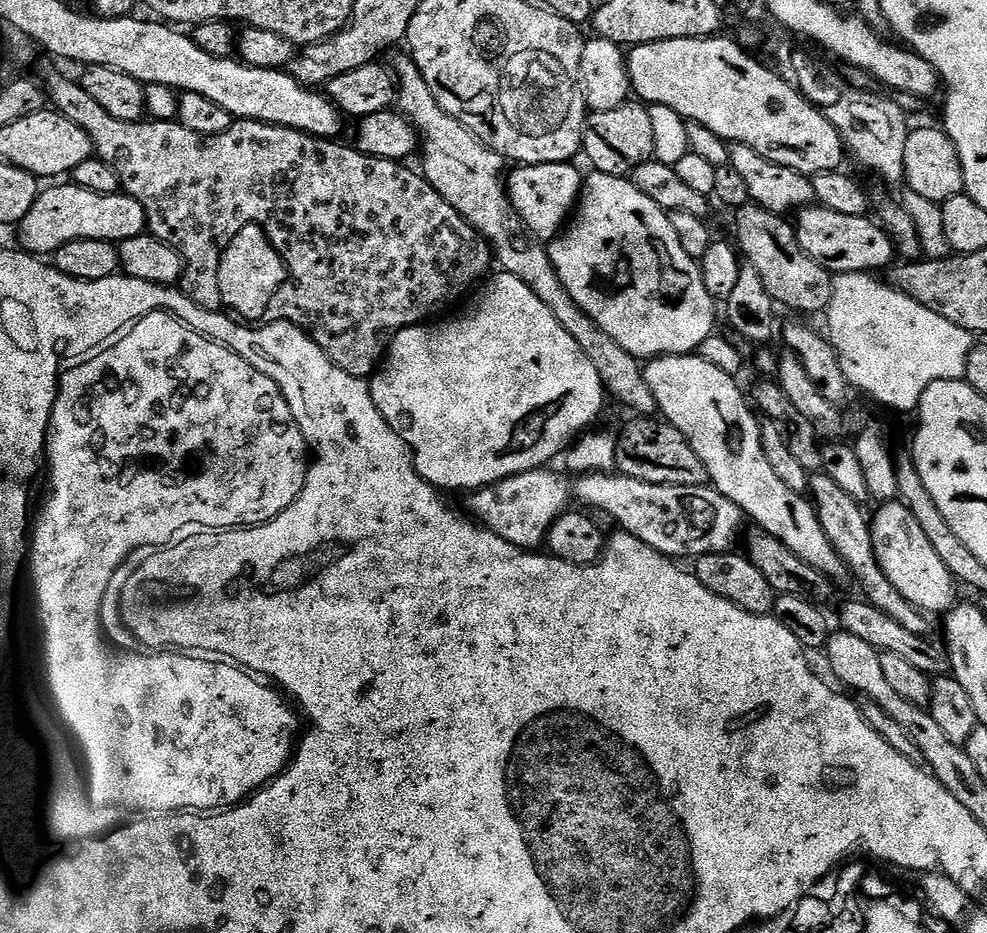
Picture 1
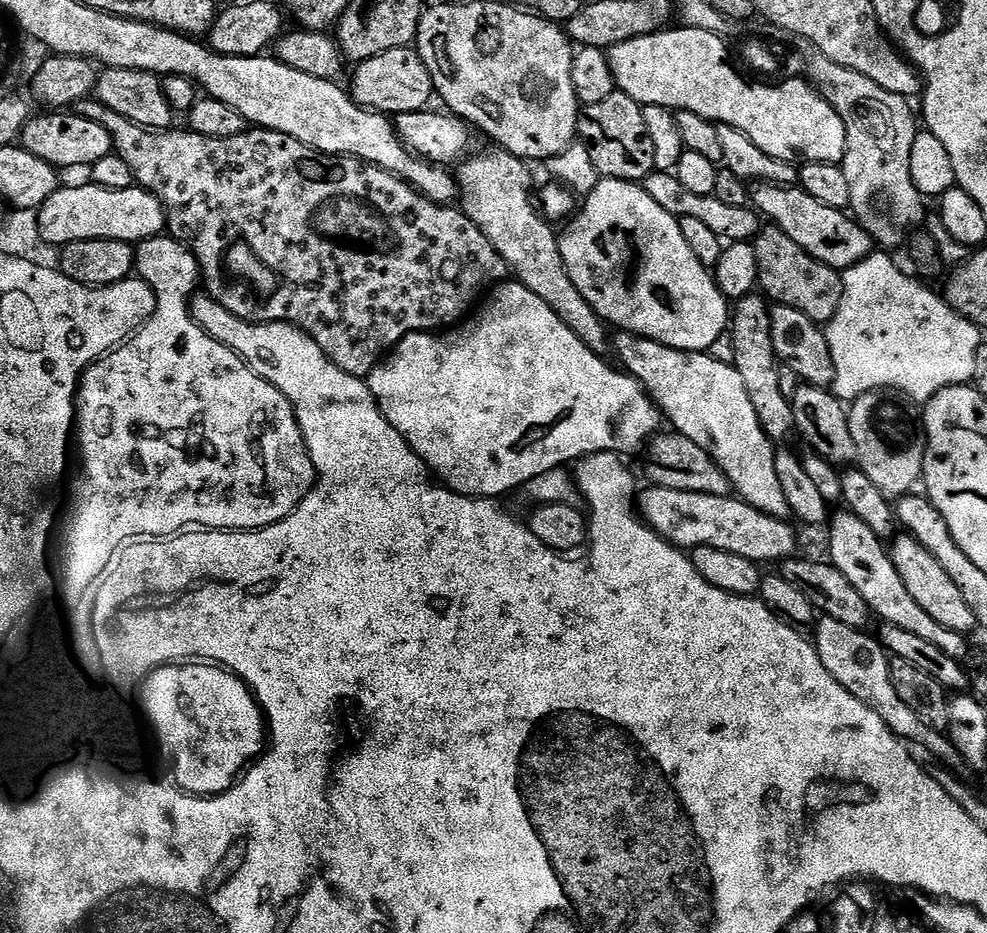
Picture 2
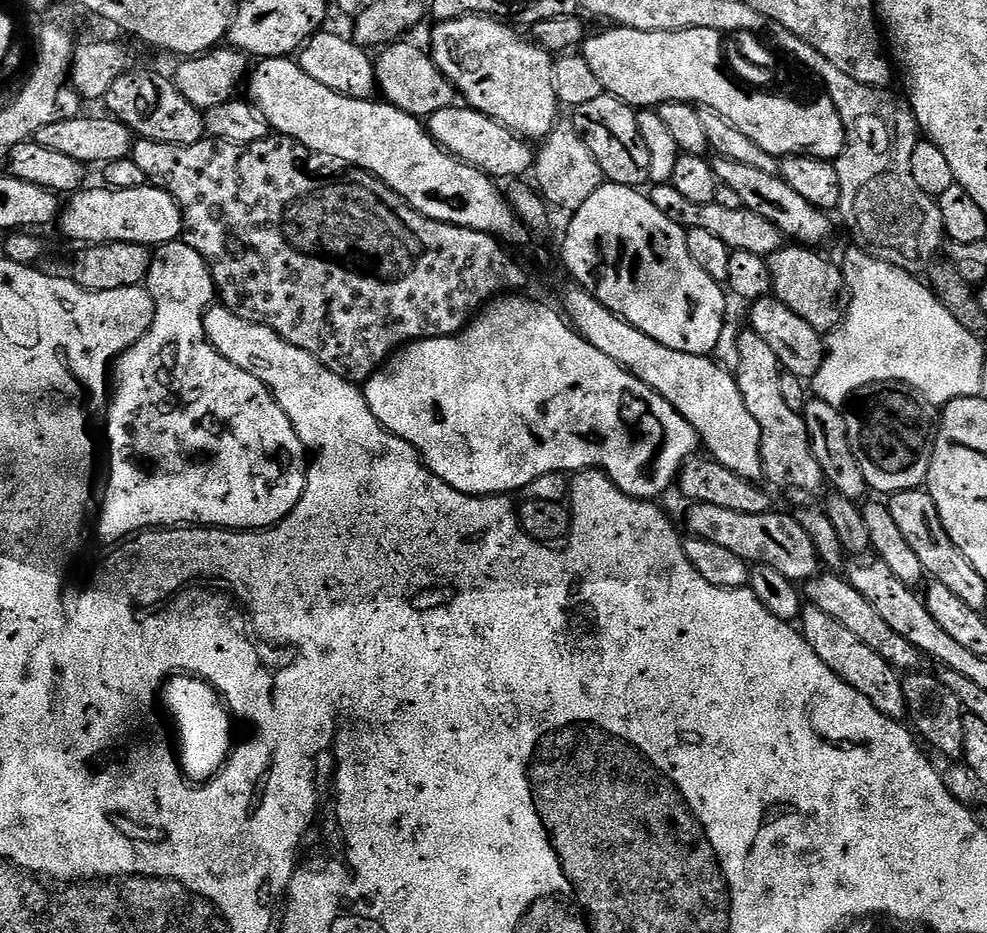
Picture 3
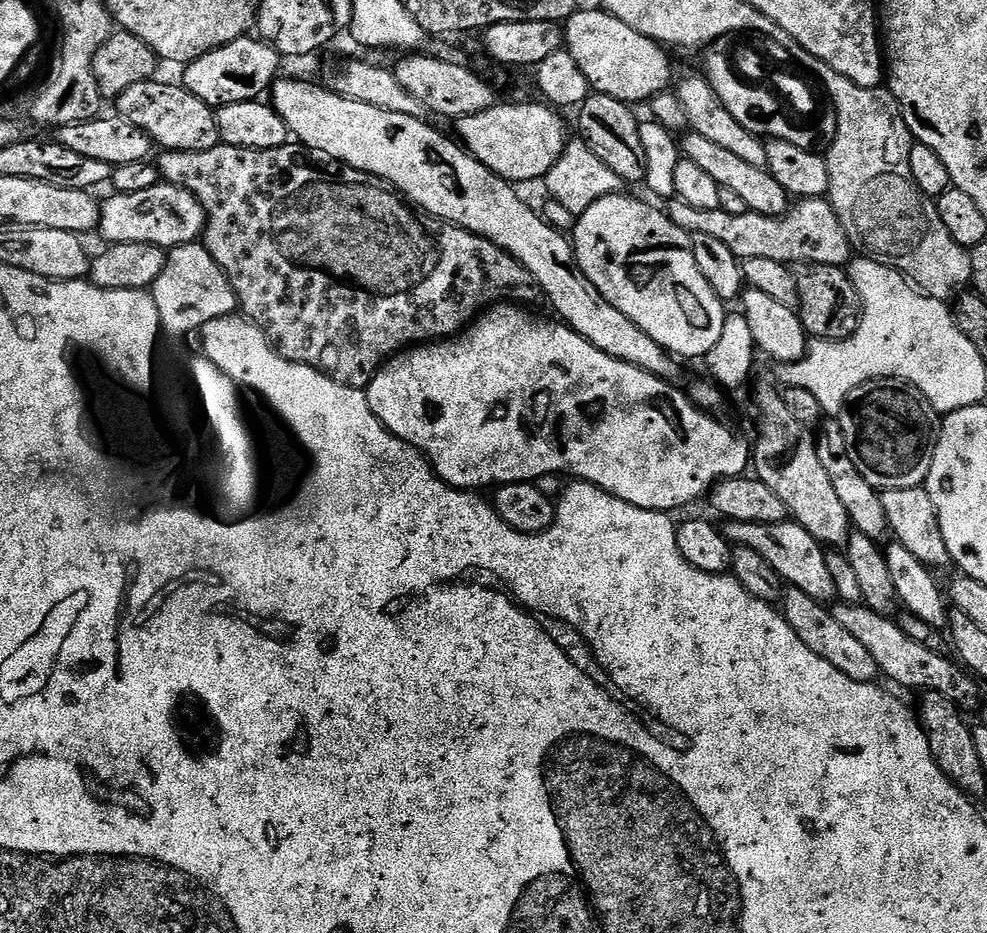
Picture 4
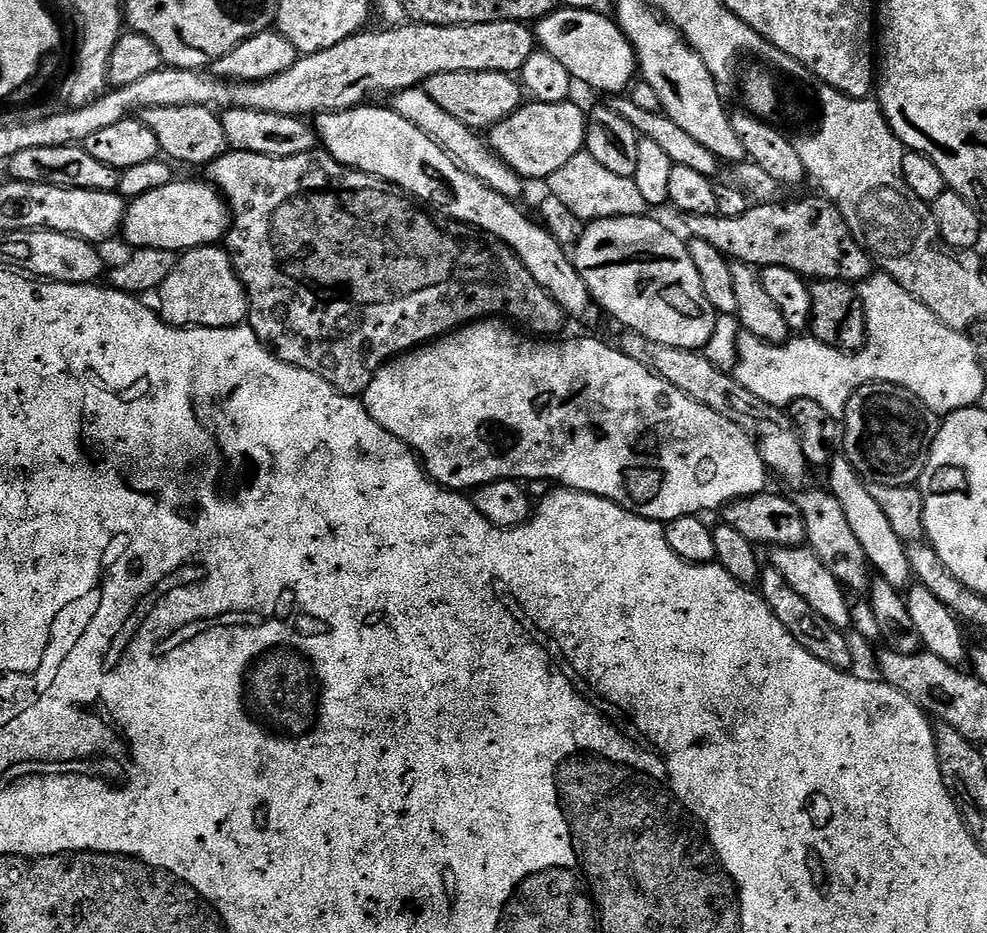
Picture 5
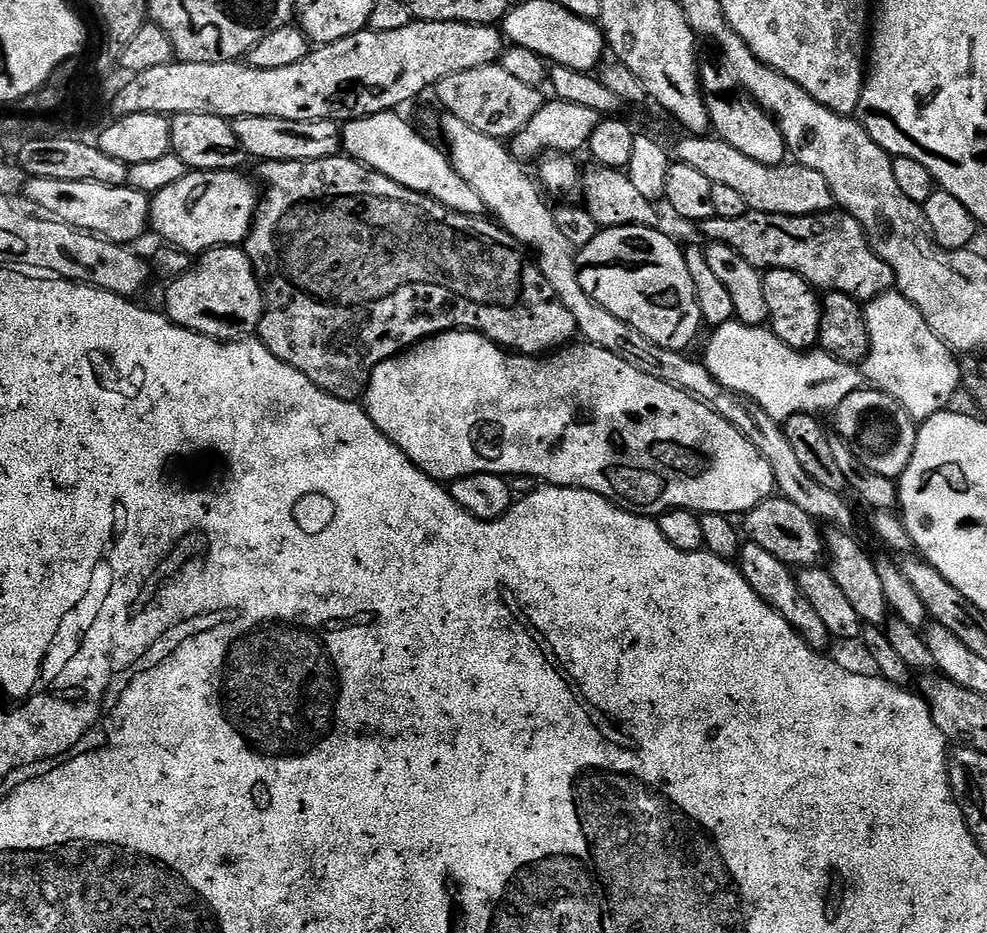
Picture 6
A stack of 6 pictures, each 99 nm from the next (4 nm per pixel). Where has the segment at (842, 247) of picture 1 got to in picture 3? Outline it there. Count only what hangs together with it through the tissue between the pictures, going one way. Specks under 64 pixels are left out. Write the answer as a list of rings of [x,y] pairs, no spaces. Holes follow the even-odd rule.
[[[723,158],[713,159],[712,169],[720,184],[730,186],[730,190],[737,192],[744,207],[766,218],[766,222],[773,224],[789,241],[800,246],[821,246],[831,238],[833,217],[820,208],[810,206],[806,198],[800,197],[791,186],[786,186],[780,175],[766,174],[762,170],[754,170],[754,166]]]

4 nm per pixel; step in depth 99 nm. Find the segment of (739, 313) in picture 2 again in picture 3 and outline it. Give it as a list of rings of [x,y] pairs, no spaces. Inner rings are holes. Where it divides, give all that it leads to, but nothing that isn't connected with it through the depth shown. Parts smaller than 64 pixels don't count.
[[[745,330],[736,340],[736,368],[734,375],[736,385],[746,402],[746,410],[754,417],[754,422],[758,422],[760,431],[760,457],[764,467],[763,479],[769,480],[776,488],[793,488],[796,492],[816,492],[821,487],[825,487],[824,471],[822,466],[818,466],[818,458],[814,458],[814,450],[810,446],[810,438],[806,430],[806,422],[803,415],[790,406],[786,406],[786,401],[782,399],[781,383],[782,378],[778,354],[770,350],[770,346],[754,331]]]

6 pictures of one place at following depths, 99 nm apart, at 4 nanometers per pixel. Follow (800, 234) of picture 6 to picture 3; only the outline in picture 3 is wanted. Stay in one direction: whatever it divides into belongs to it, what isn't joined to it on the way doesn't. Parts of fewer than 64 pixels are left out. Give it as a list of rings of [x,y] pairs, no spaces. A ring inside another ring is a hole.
[[[672,183],[658,184],[651,189],[650,199],[654,202],[655,208],[661,212],[665,218],[670,218],[678,226],[686,230],[706,230],[710,234],[722,238],[726,246],[733,252],[745,252],[746,254],[758,254],[765,258],[772,256],[780,248],[785,247],[786,237],[766,218],[754,214],[754,210],[742,207],[738,210],[726,210],[726,206],[717,204],[703,204],[702,202],[689,202],[679,190],[674,190]]]

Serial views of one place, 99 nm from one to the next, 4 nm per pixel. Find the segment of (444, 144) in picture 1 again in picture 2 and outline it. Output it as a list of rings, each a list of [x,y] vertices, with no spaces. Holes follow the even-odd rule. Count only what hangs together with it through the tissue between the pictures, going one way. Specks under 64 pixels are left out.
[[[492,151],[496,152],[489,156],[469,155],[459,165],[455,177],[462,210],[470,222],[474,222],[474,226],[490,238],[490,246],[498,250],[500,257],[508,263],[509,273],[526,286],[526,290],[538,294],[538,298],[542,298],[542,302],[546,302],[546,306],[550,306],[550,310],[554,310],[554,314],[558,314],[558,318],[574,330],[574,334],[591,352],[607,353],[607,348],[608,351],[610,348],[609,329],[590,302],[582,298],[578,286],[574,286],[562,262],[557,229],[552,229],[555,227],[546,219],[537,201],[536,204],[532,201],[532,172],[528,169],[531,167],[509,152]]]

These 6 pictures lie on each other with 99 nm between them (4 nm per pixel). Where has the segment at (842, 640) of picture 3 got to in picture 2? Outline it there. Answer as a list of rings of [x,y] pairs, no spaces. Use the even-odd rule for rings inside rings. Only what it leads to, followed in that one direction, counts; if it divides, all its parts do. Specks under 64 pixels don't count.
[[[829,616],[817,619],[815,628],[814,643],[818,658],[822,658],[822,666],[830,670],[830,678],[834,678],[834,682],[838,682],[842,690],[850,690],[850,694],[854,694],[858,702],[870,706],[900,741],[909,745],[921,744],[930,755],[937,756],[944,764],[957,763],[956,751],[947,735],[926,726],[926,722],[922,722],[922,718],[918,718],[918,714],[914,714],[914,710],[910,710],[910,706],[906,706],[906,702],[898,698],[898,690],[894,690],[892,681],[889,653],[885,652],[875,635],[867,636],[867,631],[851,628],[846,626],[846,622],[838,622]]]

